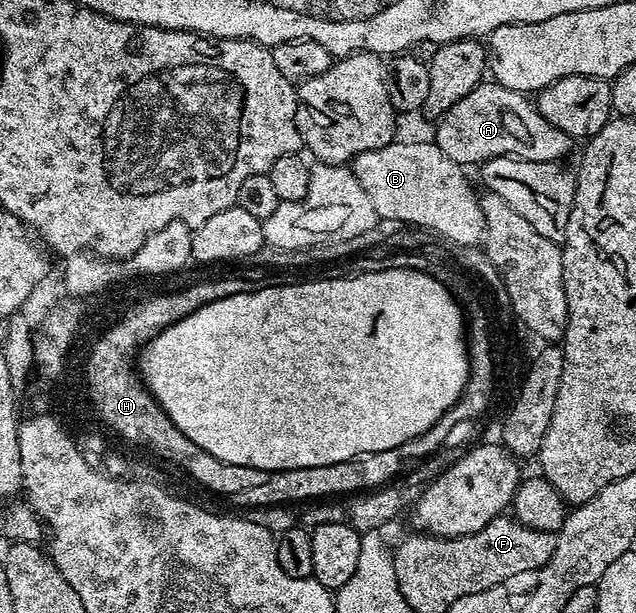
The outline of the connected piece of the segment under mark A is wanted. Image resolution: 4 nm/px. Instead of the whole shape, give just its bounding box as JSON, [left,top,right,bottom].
[433,82,576,166]

